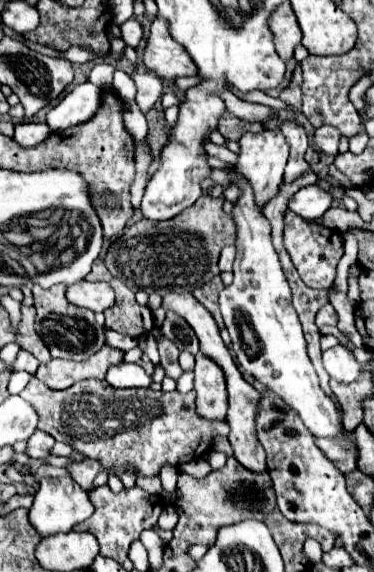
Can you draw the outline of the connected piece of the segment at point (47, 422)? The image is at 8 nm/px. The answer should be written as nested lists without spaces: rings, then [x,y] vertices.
[[[33,378],[23,390],[21,398],[25,398],[39,416],[39,430],[51,434],[55,440],[69,442],[77,452],[99,460],[106,468],[124,468],[132,465],[139,476],[157,476],[159,468],[167,462],[179,466],[181,462],[195,460],[207,452],[211,446],[213,436],[227,436],[229,424],[219,420],[203,420],[195,412],[195,396],[193,392],[181,394],[181,392],[153,392],[153,390],[131,390],[133,396],[129,398],[127,388],[113,388],[105,380],[83,380],[79,384],[73,384],[67,390],[51,390],[41,380]]]

